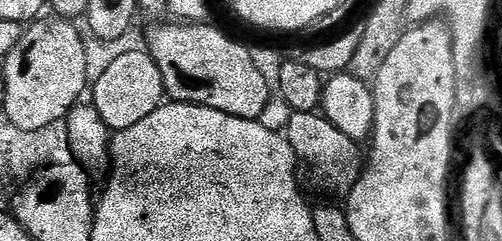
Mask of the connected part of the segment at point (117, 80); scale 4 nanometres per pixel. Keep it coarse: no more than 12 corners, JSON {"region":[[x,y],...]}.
{"region":[[147,50],[115,59],[91,85],[91,107],[113,133],[166,100]]}

